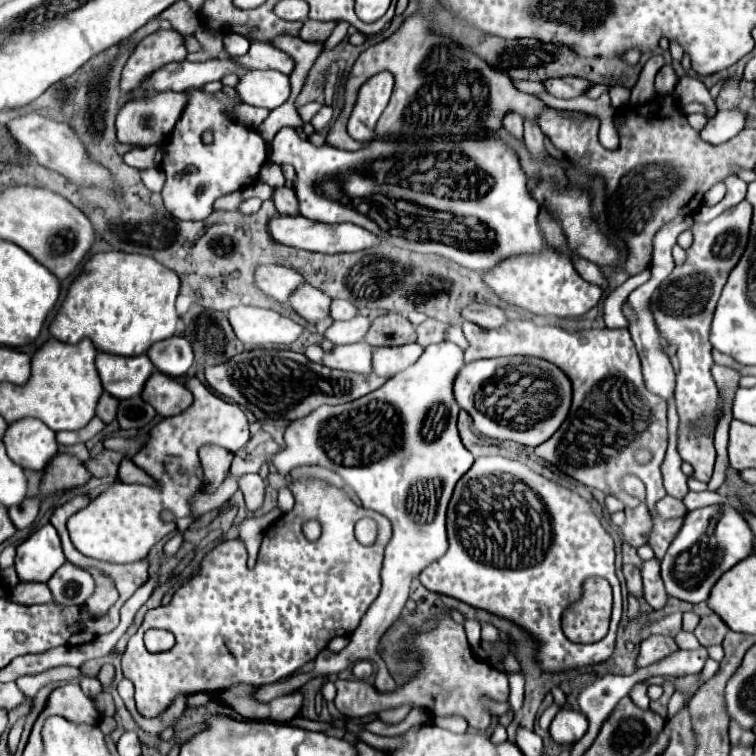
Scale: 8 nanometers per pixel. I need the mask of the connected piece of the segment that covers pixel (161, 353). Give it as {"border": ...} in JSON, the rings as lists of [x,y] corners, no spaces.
{"border":[[[172,336],[166,340],[160,340],[158,344],[152,344],[152,348],[146,352],[154,368],[158,368],[166,376],[186,376],[188,368],[194,362],[192,346],[182,336]]]}

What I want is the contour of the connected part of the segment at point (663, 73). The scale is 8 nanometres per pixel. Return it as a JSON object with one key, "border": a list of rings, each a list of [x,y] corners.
{"border":[[[670,64],[662,66],[656,74],[656,92],[658,94],[672,94],[678,84],[678,76]]]}

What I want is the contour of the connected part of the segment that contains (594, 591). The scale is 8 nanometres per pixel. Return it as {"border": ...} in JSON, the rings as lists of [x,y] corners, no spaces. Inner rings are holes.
{"border":[[[586,578],[582,596],[564,610],[562,632],[572,642],[598,642],[608,632],[612,588],[604,578]]]}

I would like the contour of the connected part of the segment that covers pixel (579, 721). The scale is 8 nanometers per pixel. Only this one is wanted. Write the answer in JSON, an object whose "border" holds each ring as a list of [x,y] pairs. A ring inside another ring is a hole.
{"border":[[[572,708],[558,710],[550,724],[550,736],[556,744],[574,744],[586,734],[586,730],[588,730],[586,716]]]}

